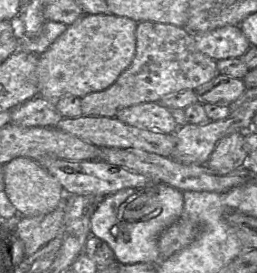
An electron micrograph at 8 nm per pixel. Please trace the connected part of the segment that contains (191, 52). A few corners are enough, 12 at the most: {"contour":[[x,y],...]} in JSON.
{"contour":[[185,27],[136,28],[130,66],[82,116],[195,90],[219,74]]}

